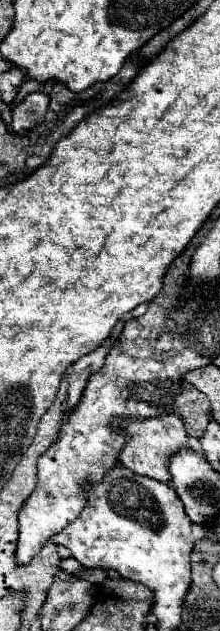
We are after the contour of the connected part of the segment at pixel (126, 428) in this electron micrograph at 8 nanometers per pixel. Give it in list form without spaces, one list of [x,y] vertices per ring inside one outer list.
[[[170,413],[170,415],[150,417],[150,419],[142,419],[142,421],[114,419],[112,425],[122,429],[124,433],[128,433],[128,441],[126,441],[126,445],[118,457],[122,467],[126,467],[138,475],[146,475],[146,477],[152,477],[156,481],[168,483],[170,481],[170,473],[168,473],[170,455],[182,447],[188,447],[188,435],[186,435],[182,417],[178,417],[176,413]]]

